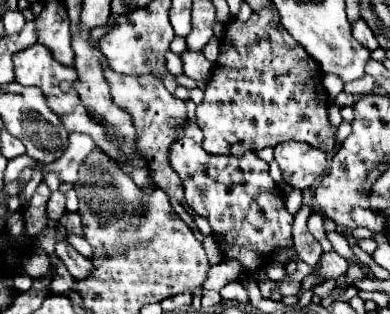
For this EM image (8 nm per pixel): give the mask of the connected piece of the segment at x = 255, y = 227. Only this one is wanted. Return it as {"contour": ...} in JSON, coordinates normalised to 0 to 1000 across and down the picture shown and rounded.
{"contour":[[[479,389],[464,439],[433,471],[433,522],[459,554],[485,656],[541,713],[572,822],[608,828],[628,866],[656,863],[715,790],[746,790],[751,688],[726,650],[710,586],[690,561],[690,522],[638,478],[618,503],[546,497],[515,471],[510,401]]]}

